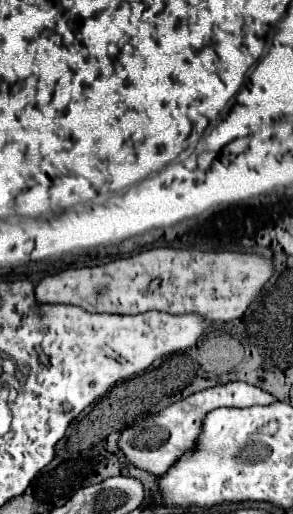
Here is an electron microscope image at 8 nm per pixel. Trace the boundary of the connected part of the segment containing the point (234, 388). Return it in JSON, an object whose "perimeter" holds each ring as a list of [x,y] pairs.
{"perimeter":[[[228,382],[220,386],[206,388],[202,392],[196,392],[184,400],[178,400],[164,408],[158,414],[152,414],[144,418],[142,422],[128,426],[122,430],[118,438],[118,448],[120,452],[128,458],[128,462],[140,470],[146,470],[150,474],[164,474],[186,450],[190,450],[200,434],[202,420],[206,412],[220,408],[220,406],[234,406],[234,408],[244,408],[244,406],[254,406],[254,404],[272,404],[276,398],[248,382]]]}

